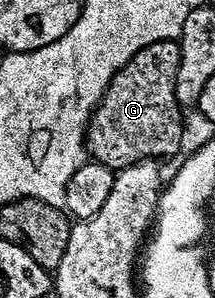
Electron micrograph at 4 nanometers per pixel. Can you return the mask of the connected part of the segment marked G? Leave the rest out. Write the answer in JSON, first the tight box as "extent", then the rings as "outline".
{"extent":[86,39,186,167],"outline":[[[163,39],[154,41],[138,53],[134,53],[134,57],[130,57],[128,64],[117,71],[103,99],[88,120],[86,151],[95,162],[106,167],[110,163],[127,163],[130,167],[135,164],[132,159],[137,163],[143,161],[140,155],[145,155],[147,159],[152,160],[152,151],[164,151],[164,147],[172,147],[172,143],[176,143],[176,135],[182,139],[185,138],[186,127],[180,124],[182,108],[176,99],[176,70],[179,60],[179,42],[175,39]]]}

